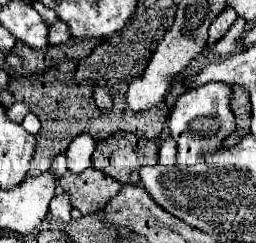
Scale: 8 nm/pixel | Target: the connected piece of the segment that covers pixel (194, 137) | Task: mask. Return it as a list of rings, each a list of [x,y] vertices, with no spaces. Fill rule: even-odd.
[[[205,83],[201,87],[189,89],[183,95],[179,95],[169,115],[171,137],[177,141],[179,165],[193,165],[197,163],[199,155],[221,149],[223,139],[235,131],[235,117],[231,111],[231,93],[233,93],[231,85]]]

